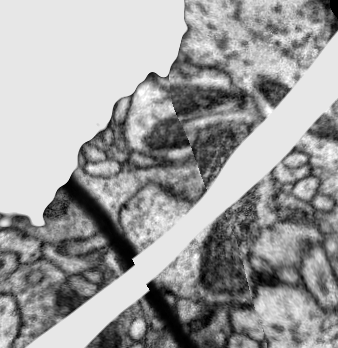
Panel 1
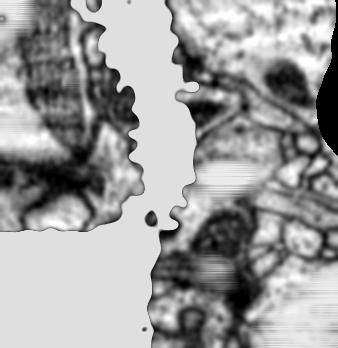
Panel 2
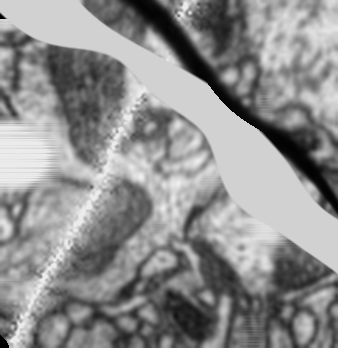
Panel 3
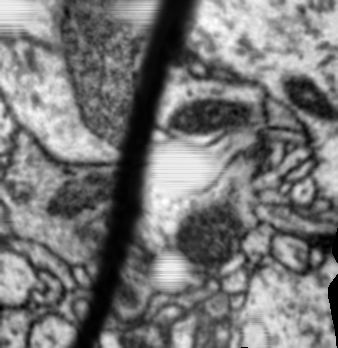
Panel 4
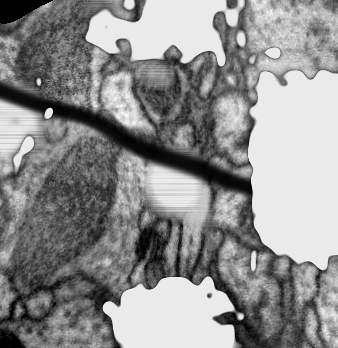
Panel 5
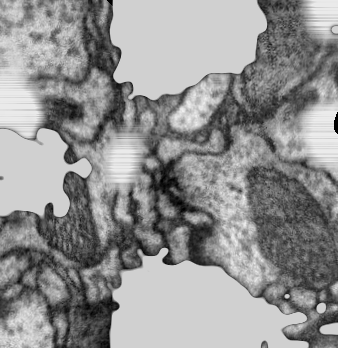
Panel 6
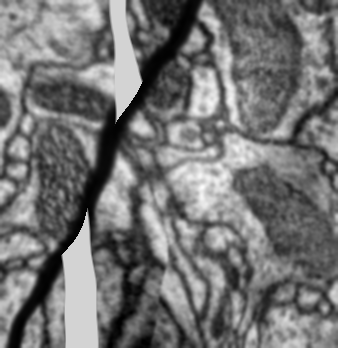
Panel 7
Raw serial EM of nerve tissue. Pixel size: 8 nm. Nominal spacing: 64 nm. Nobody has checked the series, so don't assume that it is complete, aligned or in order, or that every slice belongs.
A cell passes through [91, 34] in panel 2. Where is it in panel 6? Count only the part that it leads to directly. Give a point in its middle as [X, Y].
[205, 97]

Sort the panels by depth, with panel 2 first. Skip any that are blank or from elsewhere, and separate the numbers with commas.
2, 4, 1, 3, 7, 5, 6

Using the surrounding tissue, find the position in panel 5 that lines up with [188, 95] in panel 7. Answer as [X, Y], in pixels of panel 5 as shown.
[135, 100]

